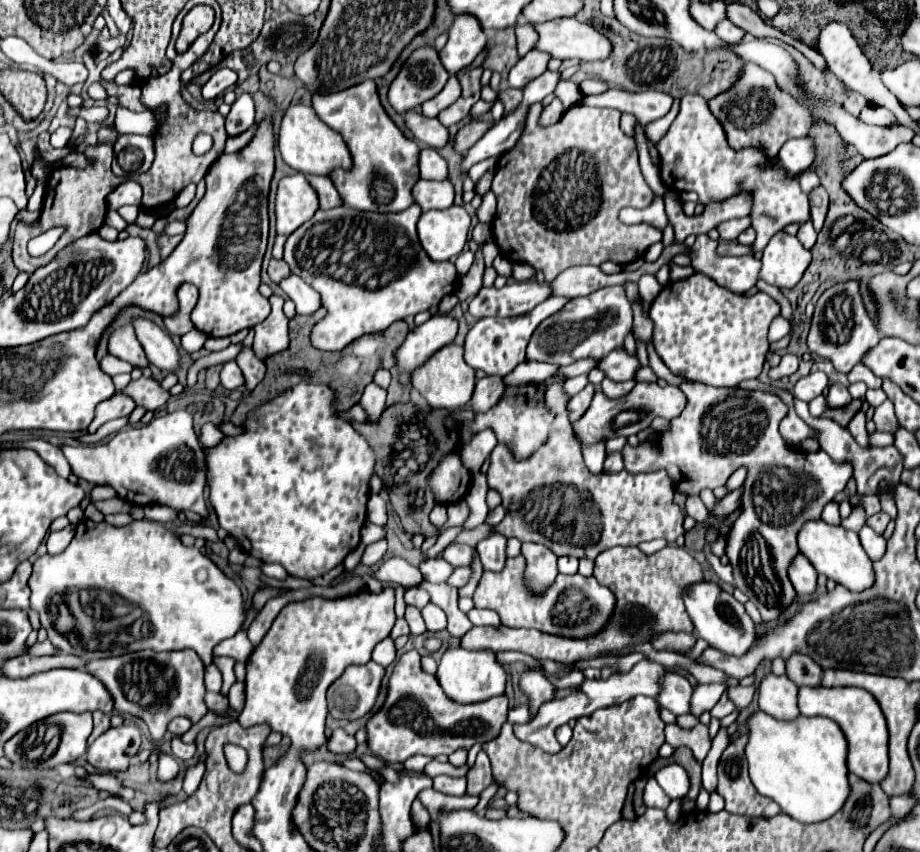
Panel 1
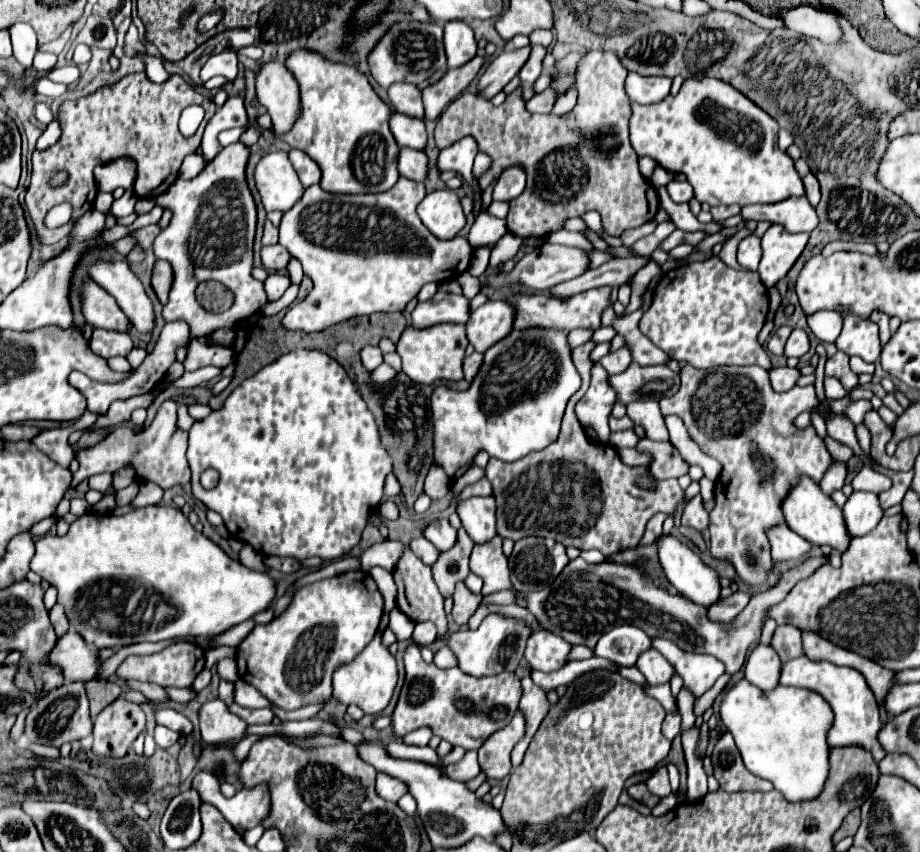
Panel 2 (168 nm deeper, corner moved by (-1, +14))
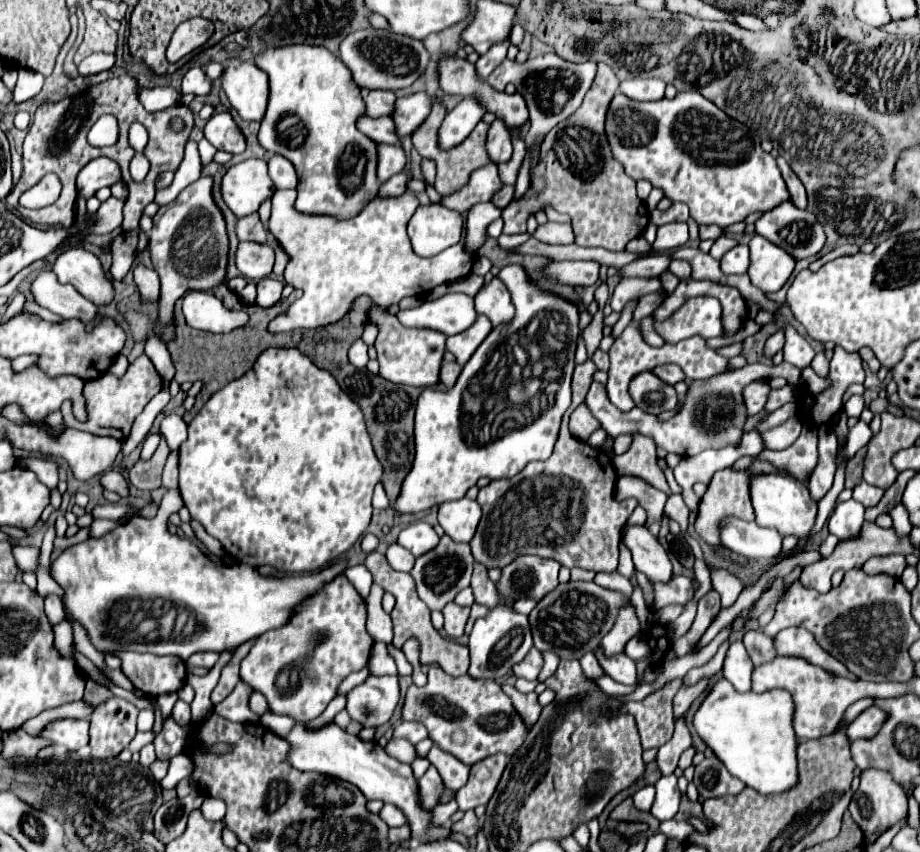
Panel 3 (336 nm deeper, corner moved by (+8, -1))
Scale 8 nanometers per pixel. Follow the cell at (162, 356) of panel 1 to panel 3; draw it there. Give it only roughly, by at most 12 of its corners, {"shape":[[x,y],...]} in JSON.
{"shape":[[82,245],[58,253],[50,271],[96,305],[114,297],[98,257]]}

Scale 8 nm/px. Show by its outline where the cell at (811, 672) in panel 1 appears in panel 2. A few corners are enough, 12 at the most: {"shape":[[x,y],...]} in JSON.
{"shape":[[779,626],[771,646],[789,662],[803,656],[801,630]]}

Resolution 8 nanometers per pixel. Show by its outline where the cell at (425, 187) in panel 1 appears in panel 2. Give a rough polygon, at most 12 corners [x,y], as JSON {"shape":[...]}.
{"shape":[[401,148],[399,172],[425,182],[429,158],[425,152]]}

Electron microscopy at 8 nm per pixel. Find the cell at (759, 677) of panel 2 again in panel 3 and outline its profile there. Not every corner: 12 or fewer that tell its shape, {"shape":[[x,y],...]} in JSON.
{"shape":[[732,641],[722,675],[750,691],[752,661],[740,641]]}

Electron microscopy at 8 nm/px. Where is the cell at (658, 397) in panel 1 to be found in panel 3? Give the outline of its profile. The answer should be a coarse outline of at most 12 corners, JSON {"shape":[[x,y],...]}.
{"shape":[[652,373],[632,381],[630,395],[642,411],[658,415],[676,407],[672,385]]}

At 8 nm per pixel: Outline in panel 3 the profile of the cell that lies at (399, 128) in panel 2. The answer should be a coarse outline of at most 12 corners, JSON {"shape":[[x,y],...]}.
{"shape":[[362,115],[356,127],[372,141],[398,143],[394,121]]}

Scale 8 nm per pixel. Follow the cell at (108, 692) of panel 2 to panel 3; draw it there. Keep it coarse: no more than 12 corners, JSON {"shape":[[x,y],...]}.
{"shape":[[86,681],[84,699],[100,705],[112,697],[106,687]]}

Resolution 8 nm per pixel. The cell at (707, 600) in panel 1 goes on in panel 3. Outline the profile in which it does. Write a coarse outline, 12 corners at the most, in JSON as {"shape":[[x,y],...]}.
{"shape":[[624,525],[622,543],[652,583],[672,577],[664,547],[644,525]]}

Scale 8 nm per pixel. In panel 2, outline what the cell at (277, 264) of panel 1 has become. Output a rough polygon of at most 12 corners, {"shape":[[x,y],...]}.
{"shape":[[267,220],[263,232],[263,246],[279,242],[277,228]]}

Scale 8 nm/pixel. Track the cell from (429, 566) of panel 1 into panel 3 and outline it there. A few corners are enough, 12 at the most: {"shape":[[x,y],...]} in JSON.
{"shape":[[398,543],[386,551],[386,559],[396,571],[410,571],[414,557]]}

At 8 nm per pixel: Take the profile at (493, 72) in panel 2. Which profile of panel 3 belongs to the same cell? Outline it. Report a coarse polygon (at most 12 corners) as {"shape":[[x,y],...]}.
{"shape":[[462,99],[438,129],[448,151],[472,133],[484,113],[476,99]]}

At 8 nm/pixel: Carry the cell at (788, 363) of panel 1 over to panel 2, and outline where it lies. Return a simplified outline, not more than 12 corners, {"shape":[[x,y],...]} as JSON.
{"shape":[[793,330],[787,344],[787,358],[801,358],[809,350],[803,330]]}

